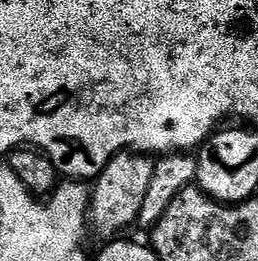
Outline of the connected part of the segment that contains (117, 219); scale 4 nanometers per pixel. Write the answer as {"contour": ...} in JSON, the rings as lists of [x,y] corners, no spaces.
{"contour":[[[120,152],[114,154],[99,177],[94,179],[91,190],[91,209],[89,211],[89,226],[103,237],[111,240],[122,232],[126,226],[135,226],[139,221],[141,204],[149,193],[149,184],[153,180],[155,162],[148,155],[138,152]]]}

